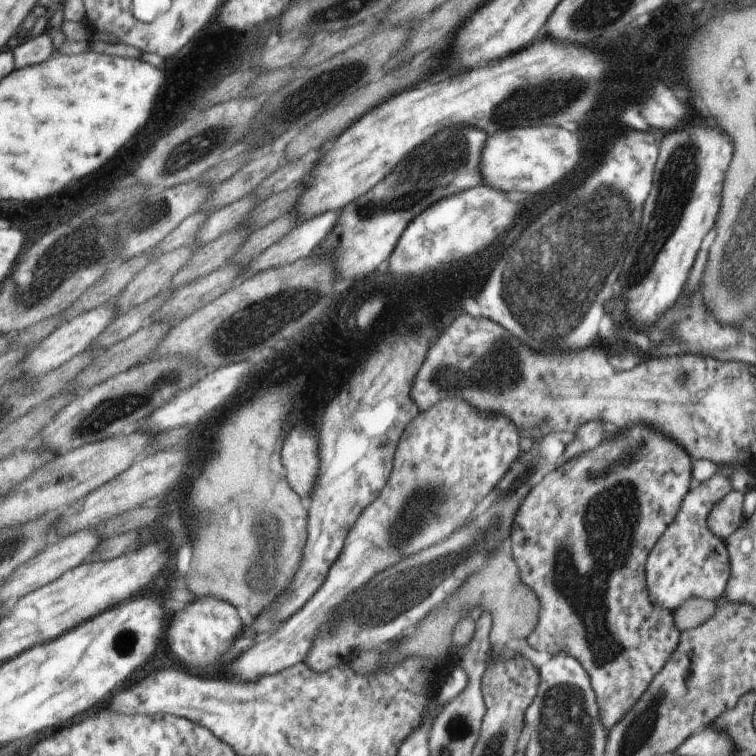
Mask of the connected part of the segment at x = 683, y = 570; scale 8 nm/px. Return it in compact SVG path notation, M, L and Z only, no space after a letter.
M718 463L717 465L719 471L706 480L700 483L697 482L693 488L686 492L687 500L683 500L683 504L679 505L679 516L674 516L675 524L671 524L671 528L667 528L667 532L663 531L663 540L659 540L659 548L655 548L655 552L651 552L651 560L646 560L646 587L649 589L651 602L666 608L669 612L672 612L684 600L691 597L701 597L714 602L719 595L723 594L730 578L729 552L725 542L708 529L706 518L711 507L733 490L729 483L729 475L734 470L741 470L741 468Z

